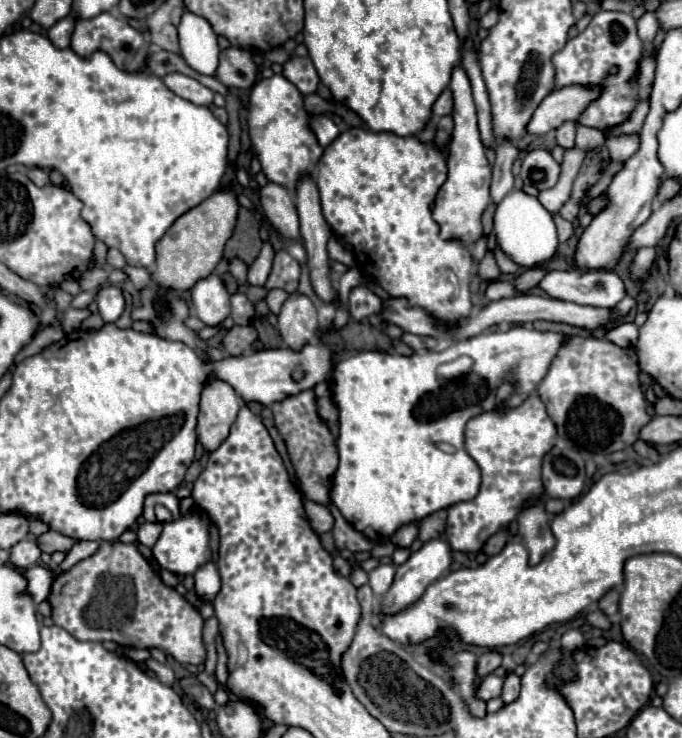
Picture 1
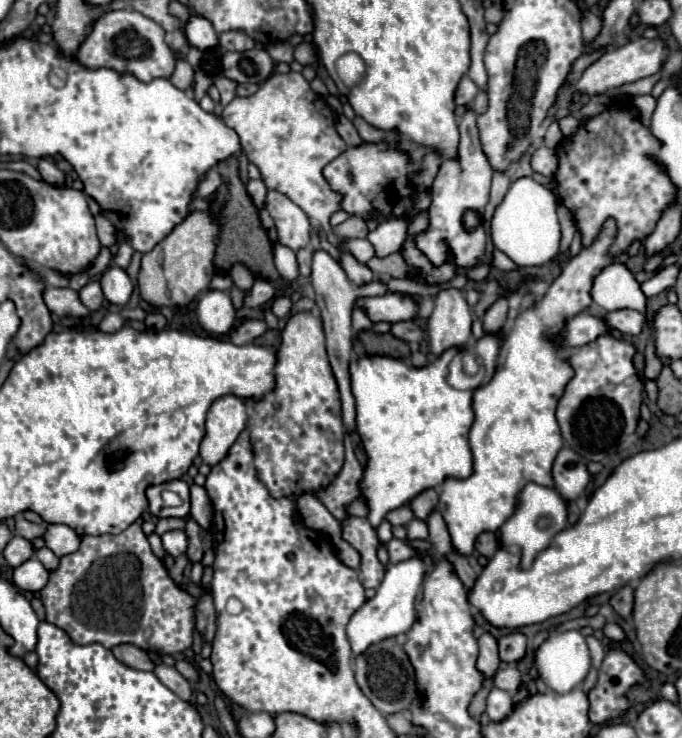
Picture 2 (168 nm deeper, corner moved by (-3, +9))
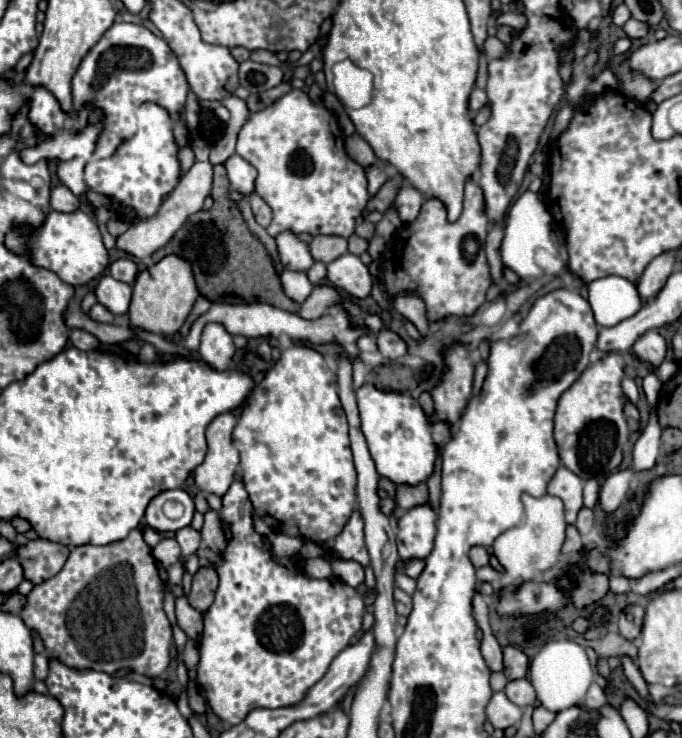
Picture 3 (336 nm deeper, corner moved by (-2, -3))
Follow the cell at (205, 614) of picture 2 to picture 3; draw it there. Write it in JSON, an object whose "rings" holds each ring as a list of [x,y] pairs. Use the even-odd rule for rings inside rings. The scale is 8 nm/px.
{"rings":[[[203,566],[193,576],[193,588],[189,594],[189,604],[205,614],[213,604],[213,596],[217,590],[217,572],[213,566]]]}

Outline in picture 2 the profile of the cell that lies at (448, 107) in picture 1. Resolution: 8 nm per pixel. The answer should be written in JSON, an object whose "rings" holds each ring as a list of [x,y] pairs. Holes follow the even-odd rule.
{"rings":[[[464,76],[456,90],[456,104],[470,104],[476,94],[478,94],[478,86],[468,76]]]}

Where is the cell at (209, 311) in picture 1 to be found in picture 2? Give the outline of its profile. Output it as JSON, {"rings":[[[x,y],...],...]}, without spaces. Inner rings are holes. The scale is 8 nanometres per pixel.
{"rings":[[[206,290],[198,302],[200,316],[198,322],[208,334],[228,334],[236,322],[236,310],[226,292]]]}

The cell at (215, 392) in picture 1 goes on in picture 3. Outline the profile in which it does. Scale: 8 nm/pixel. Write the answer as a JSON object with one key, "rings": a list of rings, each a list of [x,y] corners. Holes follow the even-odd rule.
{"rings":[[[231,412],[219,414],[207,426],[209,450],[205,460],[193,472],[199,490],[223,496],[229,484],[233,482],[235,470],[239,466],[239,450],[233,446],[231,440],[235,426],[237,426],[237,418]]]}

